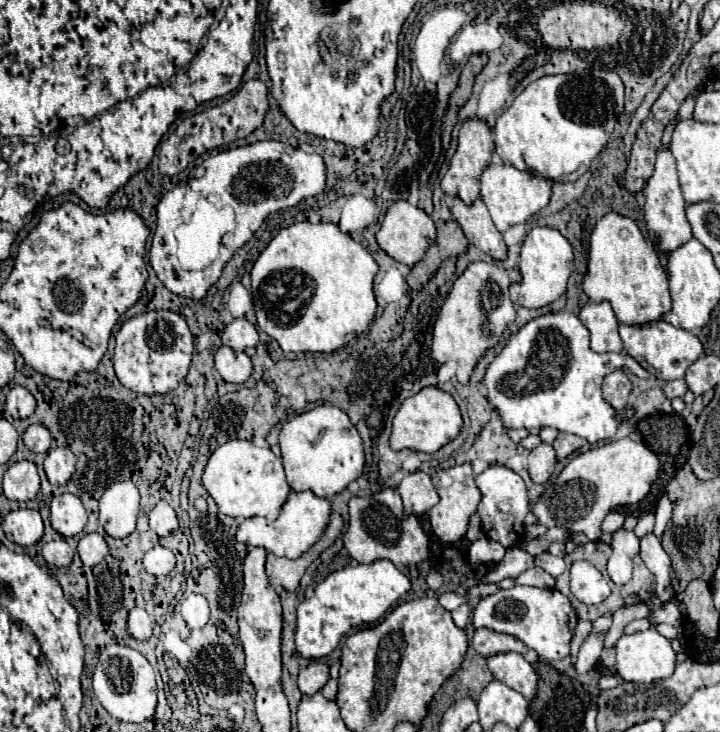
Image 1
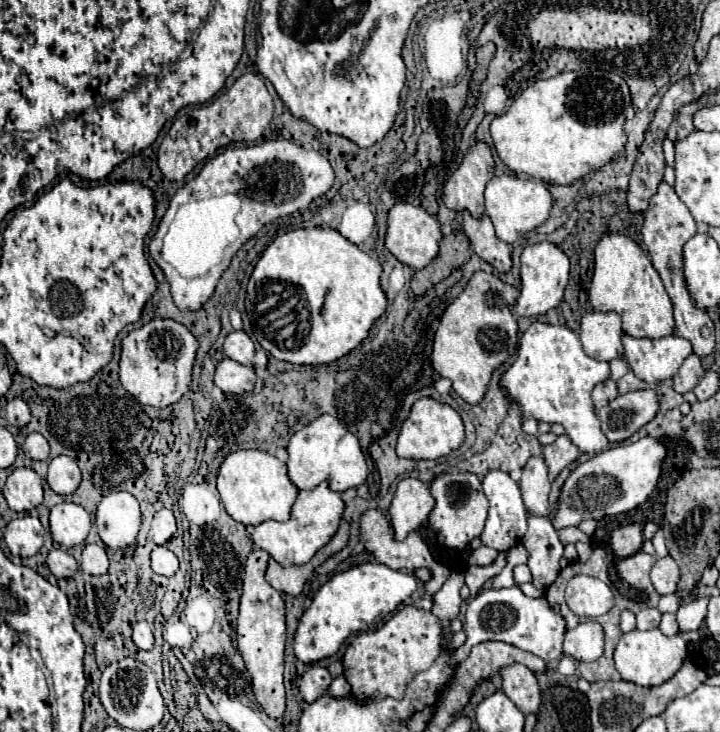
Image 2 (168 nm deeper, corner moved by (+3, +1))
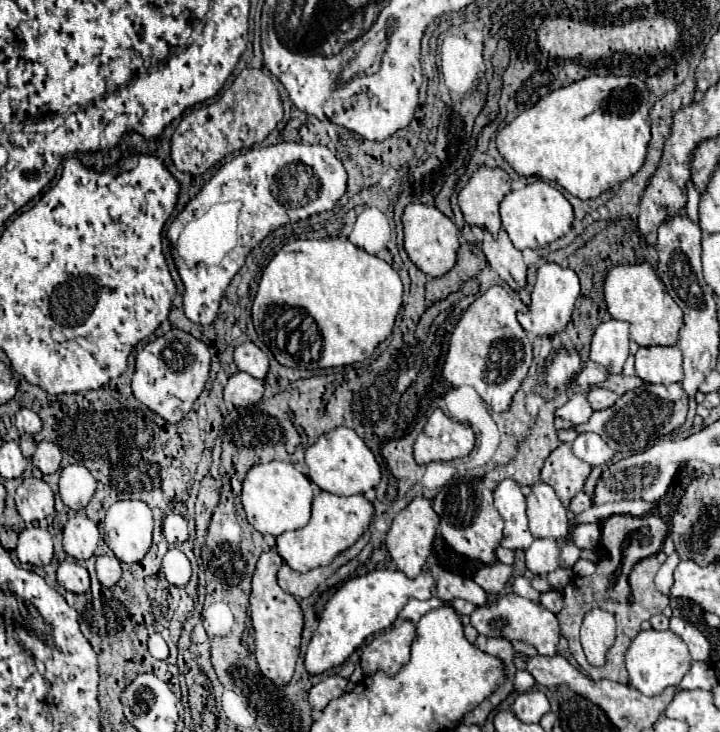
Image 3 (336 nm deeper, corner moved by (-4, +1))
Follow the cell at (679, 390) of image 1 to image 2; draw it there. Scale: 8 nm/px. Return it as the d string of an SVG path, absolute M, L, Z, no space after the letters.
M691 353L691 355L685 359L685 363L681 365L681 369L677 371L677 375L671 379L671 381L673 381L673 389L675 389L677 393L687 393L687 391L691 391L691 389L699 383L701 375L703 375L701 359L699 359L695 353Z

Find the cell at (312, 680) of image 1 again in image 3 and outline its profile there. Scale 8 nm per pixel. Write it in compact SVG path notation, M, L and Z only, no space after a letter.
M324 677L310 689L310 707L322 711L332 699L340 697L346 691L346 679Z

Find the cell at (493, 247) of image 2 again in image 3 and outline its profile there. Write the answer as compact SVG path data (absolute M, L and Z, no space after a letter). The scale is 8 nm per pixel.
M502 229L498 235L484 233L482 251L488 259L488 265L510 285L514 291L522 291L526 287L526 263L522 261L522 251L518 251L506 231Z

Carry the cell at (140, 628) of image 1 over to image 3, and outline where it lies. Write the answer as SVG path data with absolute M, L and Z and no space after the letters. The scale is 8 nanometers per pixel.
M154 633L148 641L148 649L150 649L150 655L156 657L156 659L168 659L168 645L166 641L162 639L160 633Z

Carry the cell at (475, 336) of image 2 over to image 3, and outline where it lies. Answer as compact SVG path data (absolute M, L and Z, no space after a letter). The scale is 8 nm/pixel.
M498 285L490 287L464 311L450 337L450 347L442 369L448 383L454 387L474 387L494 411L510 409L512 397L528 377L528 367L532 363L532 343L516 319L518 311L526 311L526 305L520 299L510 297Z

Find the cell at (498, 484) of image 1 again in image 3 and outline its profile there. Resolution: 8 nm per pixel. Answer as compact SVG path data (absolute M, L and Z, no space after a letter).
M504 479L494 491L494 505L504 519L504 539L502 547L506 549L528 549L534 541L528 529L526 517L526 499L512 479Z

